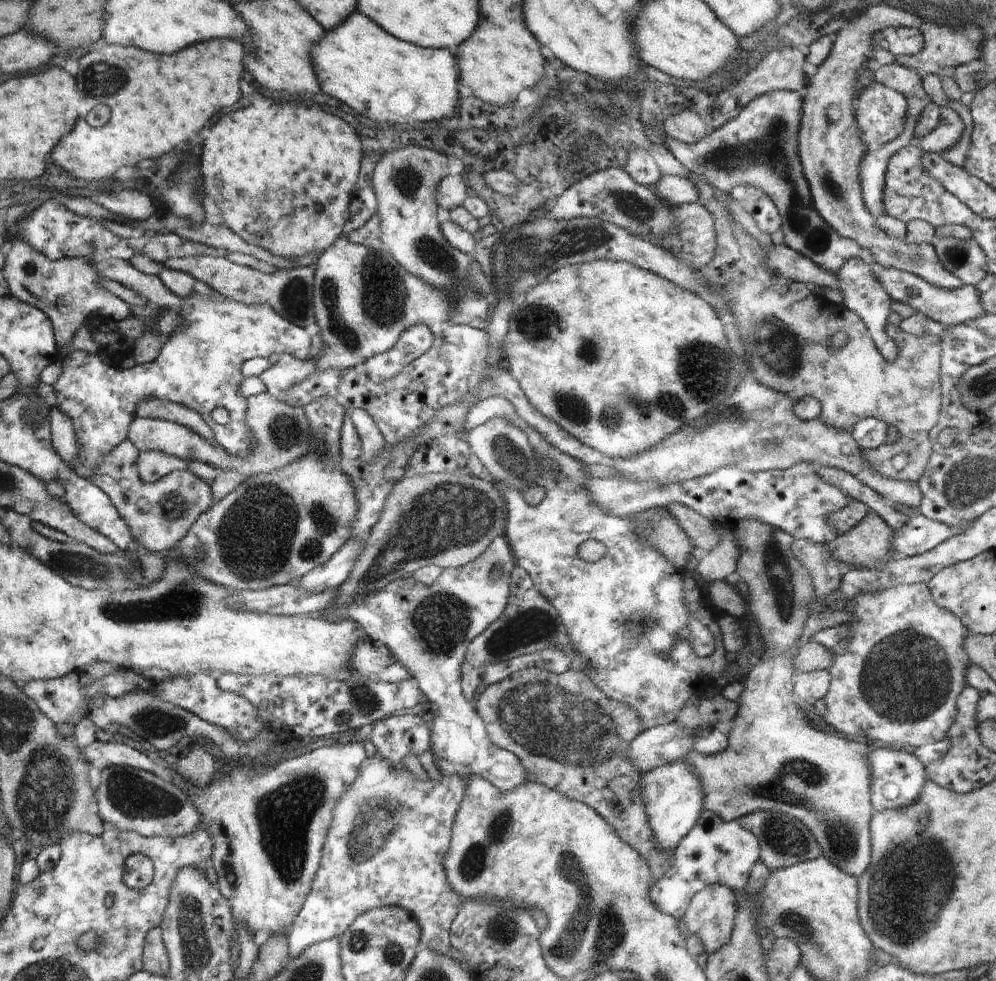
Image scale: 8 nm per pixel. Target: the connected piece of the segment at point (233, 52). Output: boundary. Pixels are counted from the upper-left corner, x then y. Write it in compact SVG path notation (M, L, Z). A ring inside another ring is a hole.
M214 38L200 42L200 44L192 44L184 51L176 52L176 54L160 55L152 53L137 47L124 47L121 45L104 44L102 48L90 50L86 52L78 60L80 68L76 74L78 89L82 88L82 96L86 98L88 108L84 110L82 118L77 120L78 128L73 128L74 132L70 132L70 136L66 136L66 140L62 140L62 144L58 144L58 148L54 148L54 164L61 167L71 178L76 180L86 180L94 182L95 180L114 179L114 174L117 170L124 166L137 167L137 164L142 164L142 160L162 160L162 156L170 156L170 152L174 152L174 148L182 148L182 144L186 144L186 140L194 140L194 136L198 136L198 132L202 132L202 128L206 128L206 124L214 124L214 116L218 116L218 112L222 112L224 108L234 108L238 104L238 100L242 100L242 80L246 80L246 52L250 52L250 48L246 48L246 44L240 44L236 40L225 38ZM96 104L106 104L112 110L112 118L108 120L106 126L102 128L92 128L85 120L85 114L90 108L94 108Z

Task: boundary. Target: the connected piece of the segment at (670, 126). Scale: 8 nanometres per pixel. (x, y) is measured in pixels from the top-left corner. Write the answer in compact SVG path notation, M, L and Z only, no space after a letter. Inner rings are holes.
M682 110L678 114L672 114L664 120L666 137L679 140L688 145L695 144L706 136L706 126L703 114Z

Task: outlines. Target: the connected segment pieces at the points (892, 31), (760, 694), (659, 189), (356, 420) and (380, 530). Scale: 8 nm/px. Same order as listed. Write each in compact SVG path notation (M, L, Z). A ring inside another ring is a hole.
M886 28L874 34L874 47L891 52L894 56L914 56L924 48L919 28Z
M748 518L748 520L738 520L735 523L734 528L731 530L734 536L734 542L738 546L738 558L736 564L731 568L736 571L741 581L741 588L746 594L748 601L748 612L758 630L758 636L760 637L761 651L759 656L754 659L752 668L747 672L743 678L744 691L739 699L739 710L737 716L734 718L734 728L730 730L728 734L728 745L726 750L718 752L718 754L700 754L695 749L690 750L684 758L684 762L688 762L700 782L700 788L702 788L702 809L703 811L709 811L716 814L721 820L725 822L731 822L738 819L740 824L750 830L756 838L760 846L759 860L762 860L770 871L774 868L787 868L800 862L810 861L819 858L823 855L828 858L834 866L836 866L842 872L854 876L860 877L868 864L870 864L870 820L872 820L872 814L874 810L870 802L870 784L872 784L872 770L870 770L870 764L866 762L868 758L868 752L874 750L874 746L868 744L860 744L860 742L850 742L842 736L836 736L836 734L828 734L820 732L809 726L807 719L798 706L798 699L793 690L794 675L796 674L796 668L794 668L794 658L799 654L798 640L800 636L804 634L806 626L809 624L809 605L812 600L815 600L815 592L812 592L812 580L808 576L809 572L806 572L805 566L802 566L800 562L796 562L796 558L793 555L793 549L796 543L790 534L778 530L778 528L772 528L770 524L764 524L760 520L754 520L754 518Z
M663 175L654 187L657 196L671 207L697 203L699 191L688 177Z
M354 409L350 416L360 437L360 442L362 442L362 455L359 458L364 462L370 462L386 448L387 444L368 412Z
M466 472L461 475L447 473L429 473L423 476L404 476L394 483L392 492L388 494L382 514L378 522L365 538L366 546L358 556L357 566L338 590L338 608L330 608L326 615L330 620L344 620L346 608L354 602L354 598L366 598L371 593L378 592L386 584L398 578L413 575L424 566L438 566L446 568L461 568L478 559L488 546L499 535L504 534L506 526L506 502L503 492L497 484L490 484Z

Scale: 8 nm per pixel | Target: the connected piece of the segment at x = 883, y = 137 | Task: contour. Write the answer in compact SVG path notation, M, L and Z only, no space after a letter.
M872 78L862 85L856 102L856 121L864 144L888 144L904 130L908 105L900 92Z

